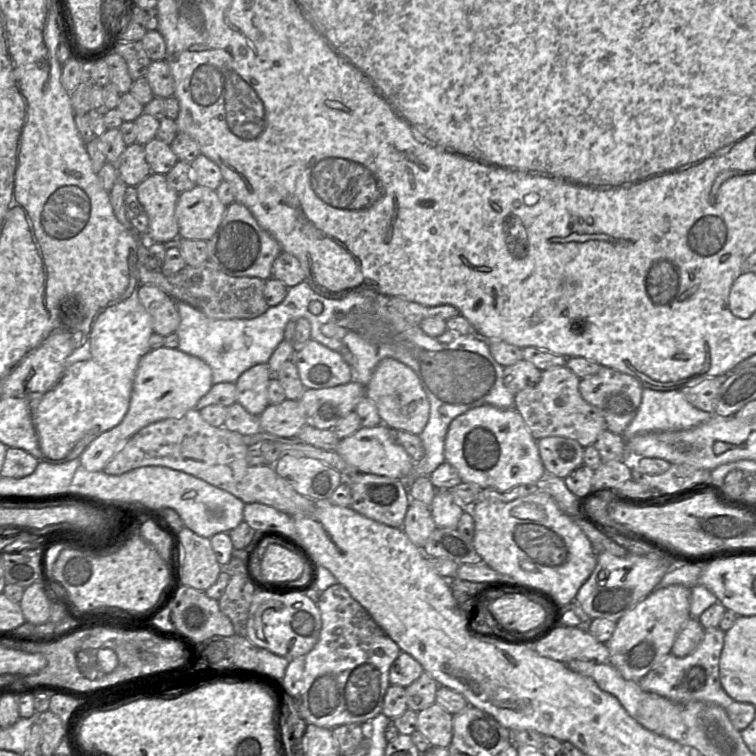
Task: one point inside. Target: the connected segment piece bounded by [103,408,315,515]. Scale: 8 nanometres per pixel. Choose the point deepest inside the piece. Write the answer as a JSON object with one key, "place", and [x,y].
{"place":[188,443]}

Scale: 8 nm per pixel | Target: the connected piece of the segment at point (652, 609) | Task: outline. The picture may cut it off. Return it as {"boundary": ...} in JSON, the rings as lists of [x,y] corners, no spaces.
{"boundary":[[[670,585],[652,591],[616,621],[616,628],[605,643],[609,650],[608,663],[625,679],[640,680],[671,653],[676,636],[690,617],[690,588]]]}

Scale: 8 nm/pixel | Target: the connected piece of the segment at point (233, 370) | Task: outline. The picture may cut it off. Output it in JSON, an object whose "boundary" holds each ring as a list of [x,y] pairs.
{"boundary":[[[303,281],[288,288],[281,303],[269,307],[254,319],[211,319],[185,302],[176,302],[180,316],[175,331],[179,337],[177,349],[205,361],[212,369],[213,384],[235,383],[243,372],[254,365],[268,363],[278,344],[284,340],[284,329],[288,322],[295,322],[302,317],[308,319],[308,315],[312,315],[309,304],[319,300],[316,295],[312,295],[313,292],[309,283]]]}

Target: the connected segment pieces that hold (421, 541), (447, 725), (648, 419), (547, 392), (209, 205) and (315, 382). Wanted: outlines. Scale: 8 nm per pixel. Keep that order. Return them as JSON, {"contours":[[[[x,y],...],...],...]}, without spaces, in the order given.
{"contours":[[[[410,500],[402,529],[411,542],[422,549],[436,528],[430,508],[420,501]]],[[[434,702],[417,712],[417,730],[428,739],[431,747],[448,748],[453,737],[453,715]]],[[[643,388],[636,416],[622,437],[626,441],[638,434],[688,430],[707,422],[712,415],[692,406],[680,390]]],[[[566,366],[551,367],[542,371],[540,381],[519,391],[514,396],[514,408],[521,414],[528,430],[534,439],[545,437],[565,437],[577,441],[582,447],[594,445],[599,434],[606,430],[603,412],[587,403],[579,392],[580,378]]],[[[196,184],[194,188],[179,194],[175,206],[175,217],[179,227],[179,238],[209,240],[222,222],[226,207],[218,198],[216,191]]],[[[312,339],[296,347],[294,363],[308,389],[330,388],[352,381],[351,368],[343,357]]]]}

